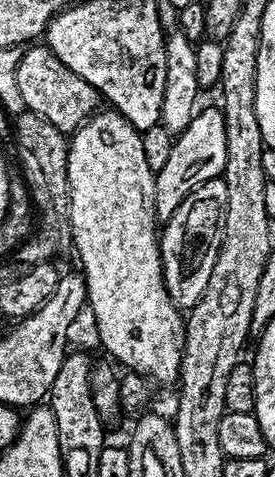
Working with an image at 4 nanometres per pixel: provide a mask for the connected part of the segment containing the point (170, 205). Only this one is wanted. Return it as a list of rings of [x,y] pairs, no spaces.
[[[218,106],[205,108],[195,112],[192,122],[188,122],[184,131],[173,137],[174,145],[171,146],[162,169],[159,167],[154,173],[154,215],[159,221],[170,220],[172,214],[176,214],[180,202],[184,202],[184,198],[188,198],[192,190],[196,190],[204,182],[219,179],[224,170],[228,158],[228,138],[222,110]]]

